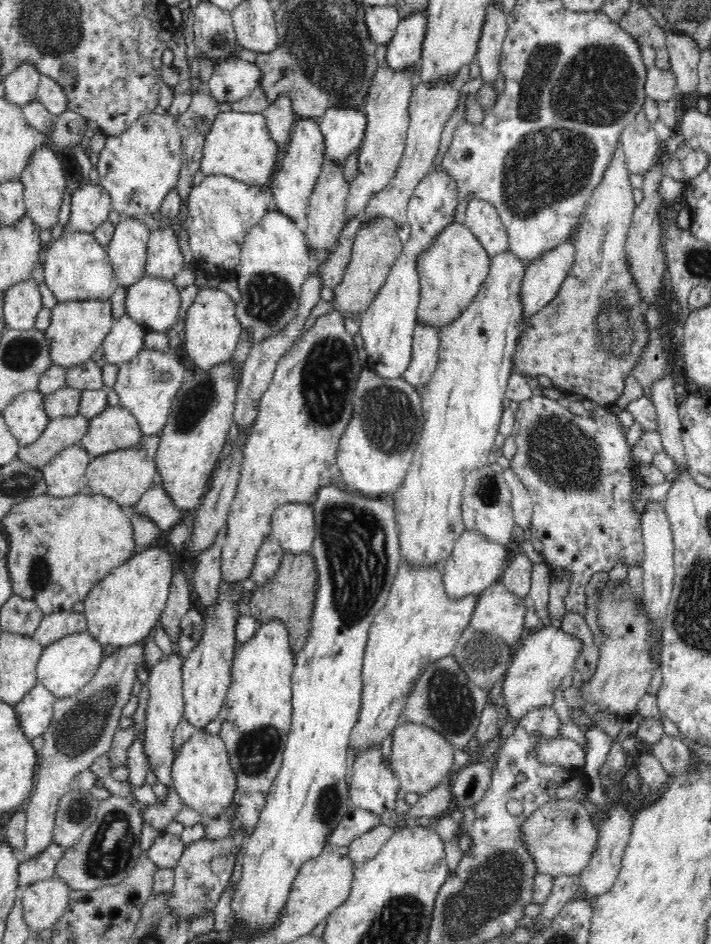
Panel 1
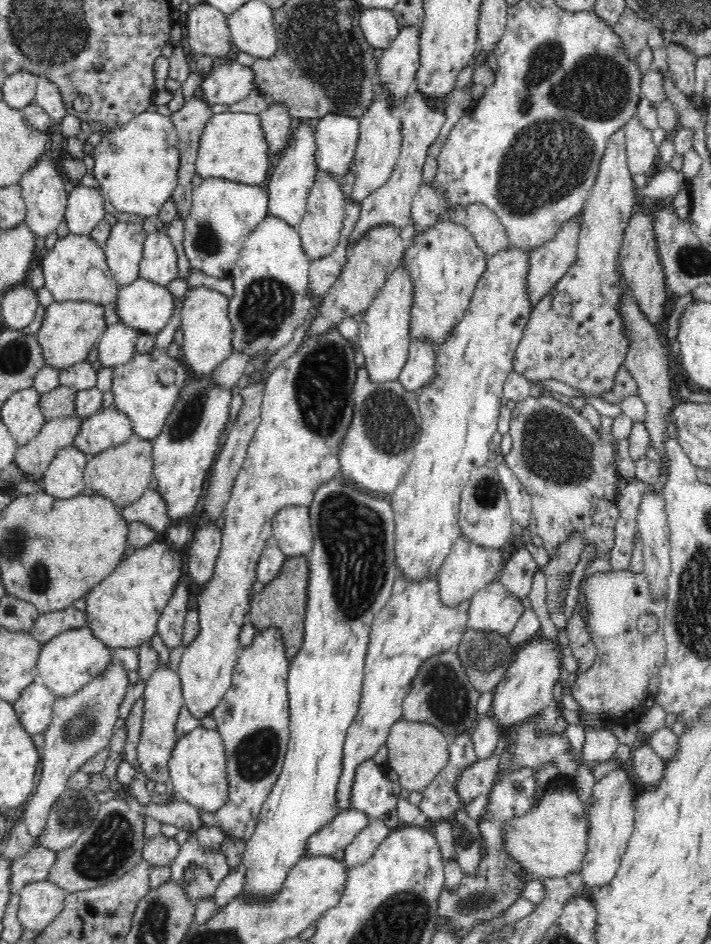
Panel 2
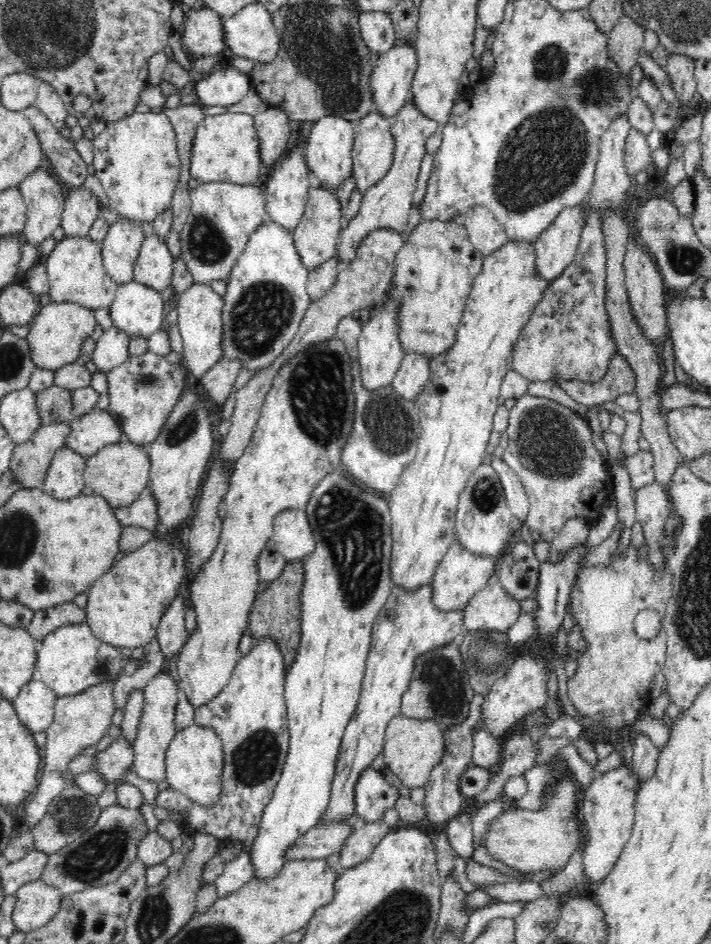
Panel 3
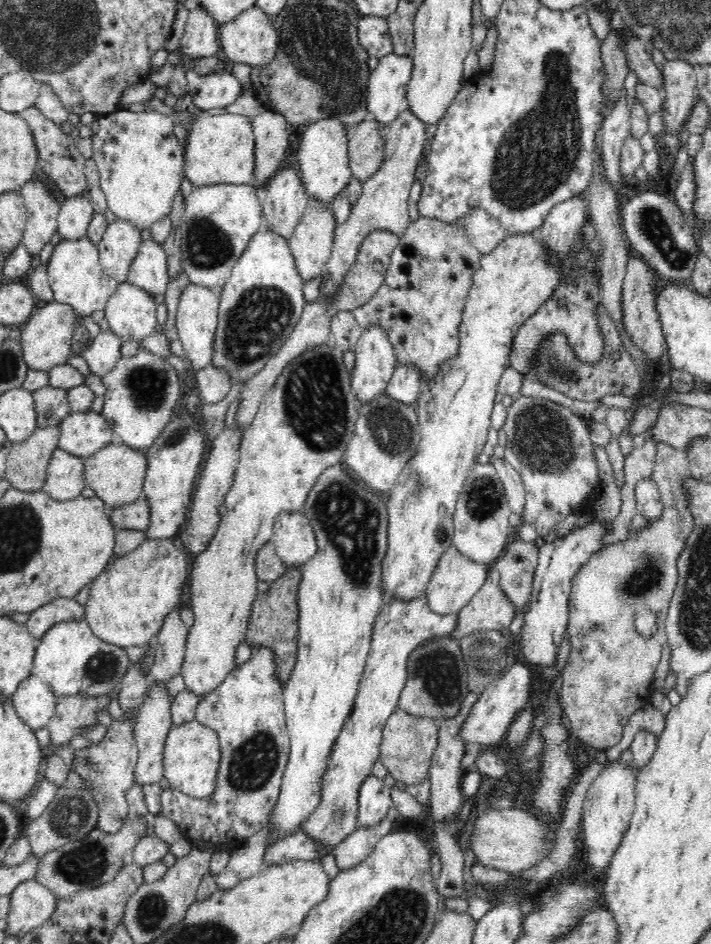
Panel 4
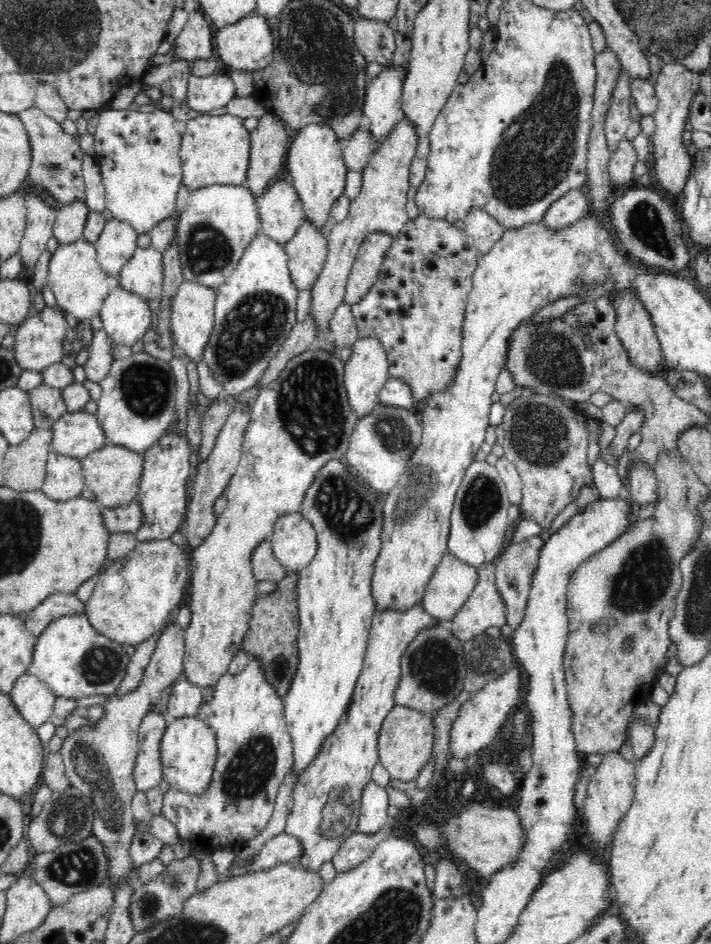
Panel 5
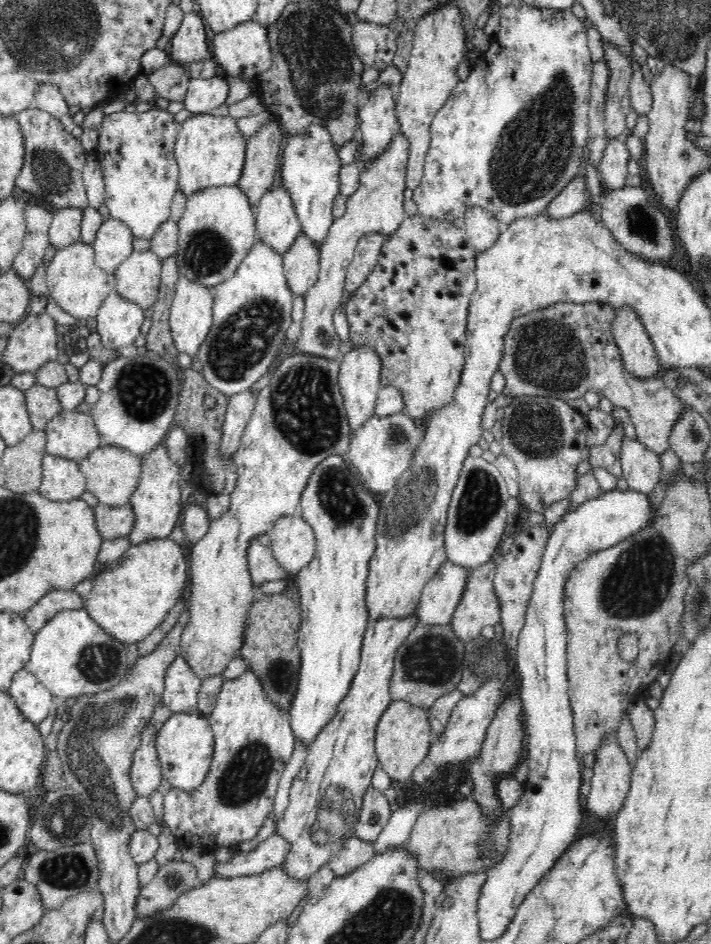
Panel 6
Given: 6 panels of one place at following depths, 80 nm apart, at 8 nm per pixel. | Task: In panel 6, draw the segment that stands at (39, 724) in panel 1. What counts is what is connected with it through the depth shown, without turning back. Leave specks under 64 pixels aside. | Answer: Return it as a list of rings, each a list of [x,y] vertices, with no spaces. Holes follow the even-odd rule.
[[[25,668],[14,674],[8,693],[24,718],[36,725],[51,713],[58,701],[38,677]]]

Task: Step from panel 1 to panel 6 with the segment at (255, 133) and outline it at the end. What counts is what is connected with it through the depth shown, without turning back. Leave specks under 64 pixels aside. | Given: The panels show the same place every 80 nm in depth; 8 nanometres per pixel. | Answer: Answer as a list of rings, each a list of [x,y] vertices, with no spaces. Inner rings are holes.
[[[194,114],[179,124],[174,144],[174,156],[178,161],[178,186],[186,196],[210,187],[238,185],[244,168],[247,140],[240,134],[236,119],[232,116]]]

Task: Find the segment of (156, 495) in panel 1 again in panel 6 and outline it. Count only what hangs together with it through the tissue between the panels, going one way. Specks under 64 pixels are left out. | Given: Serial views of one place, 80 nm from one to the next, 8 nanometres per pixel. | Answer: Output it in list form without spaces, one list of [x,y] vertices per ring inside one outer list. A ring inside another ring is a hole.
[[[98,504],[94,508],[96,527],[103,539],[128,536],[134,526],[134,509],[128,505],[109,507]]]

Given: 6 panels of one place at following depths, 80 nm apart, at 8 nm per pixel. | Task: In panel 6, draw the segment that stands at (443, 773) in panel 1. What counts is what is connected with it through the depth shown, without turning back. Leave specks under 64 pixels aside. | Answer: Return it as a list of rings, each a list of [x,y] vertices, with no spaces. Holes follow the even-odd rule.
[[[391,700],[390,706],[380,716],[376,726],[374,746],[378,767],[388,774],[393,781],[406,782],[412,777],[414,770],[424,761],[433,742],[428,710],[415,707],[403,700]]]

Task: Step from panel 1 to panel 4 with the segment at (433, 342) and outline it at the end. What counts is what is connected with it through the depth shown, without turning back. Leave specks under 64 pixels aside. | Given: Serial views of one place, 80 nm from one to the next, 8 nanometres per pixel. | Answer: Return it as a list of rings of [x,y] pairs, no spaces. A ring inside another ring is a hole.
[[[402,365],[395,369],[383,392],[403,404],[414,406],[423,387],[420,369],[414,365]]]

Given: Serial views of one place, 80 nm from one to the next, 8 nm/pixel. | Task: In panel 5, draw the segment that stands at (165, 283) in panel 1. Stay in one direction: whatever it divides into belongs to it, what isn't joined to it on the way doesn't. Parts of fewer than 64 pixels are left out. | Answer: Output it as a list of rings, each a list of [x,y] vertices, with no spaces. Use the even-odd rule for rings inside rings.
[[[120,287],[104,300],[99,315],[113,345],[126,346],[134,345],[146,335],[153,316],[147,300]]]

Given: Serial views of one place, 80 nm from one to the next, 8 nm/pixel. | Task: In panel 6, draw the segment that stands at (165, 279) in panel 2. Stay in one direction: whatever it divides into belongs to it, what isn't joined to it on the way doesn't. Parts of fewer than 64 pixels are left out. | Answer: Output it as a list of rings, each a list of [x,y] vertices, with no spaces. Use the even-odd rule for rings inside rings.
[[[132,251],[114,272],[115,291],[127,302],[150,309],[159,296],[162,260],[154,251]]]

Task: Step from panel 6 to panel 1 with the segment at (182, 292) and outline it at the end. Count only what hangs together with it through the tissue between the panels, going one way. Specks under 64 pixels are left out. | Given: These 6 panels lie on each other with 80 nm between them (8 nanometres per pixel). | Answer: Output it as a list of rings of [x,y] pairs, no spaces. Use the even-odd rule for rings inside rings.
[[[214,288],[200,290],[185,317],[186,354],[194,362],[196,369],[208,370],[230,359],[243,334],[242,325],[236,315],[236,306],[228,293]]]

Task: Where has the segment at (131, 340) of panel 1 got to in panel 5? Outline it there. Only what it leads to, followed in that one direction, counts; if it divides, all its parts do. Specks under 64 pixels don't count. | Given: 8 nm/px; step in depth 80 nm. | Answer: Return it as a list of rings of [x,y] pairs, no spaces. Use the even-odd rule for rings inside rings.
[[[104,330],[93,333],[94,338],[89,348],[90,354],[83,368],[86,379],[99,383],[110,370],[114,345]]]

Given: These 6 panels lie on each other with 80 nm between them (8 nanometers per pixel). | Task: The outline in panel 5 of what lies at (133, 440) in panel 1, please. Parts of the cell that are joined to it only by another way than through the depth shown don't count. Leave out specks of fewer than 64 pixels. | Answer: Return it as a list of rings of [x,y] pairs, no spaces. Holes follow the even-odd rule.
[[[67,412],[52,424],[52,450],[82,460],[108,444],[95,414]]]

